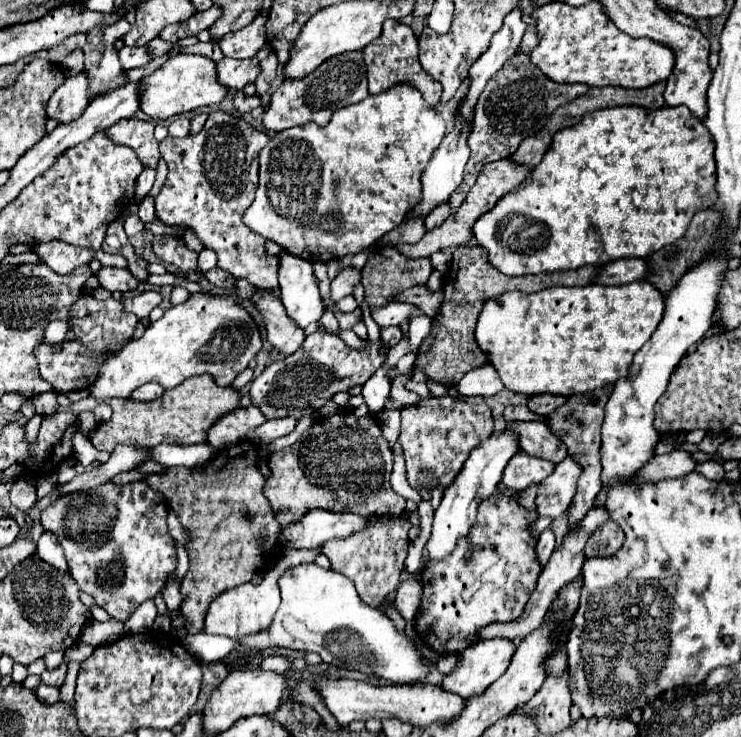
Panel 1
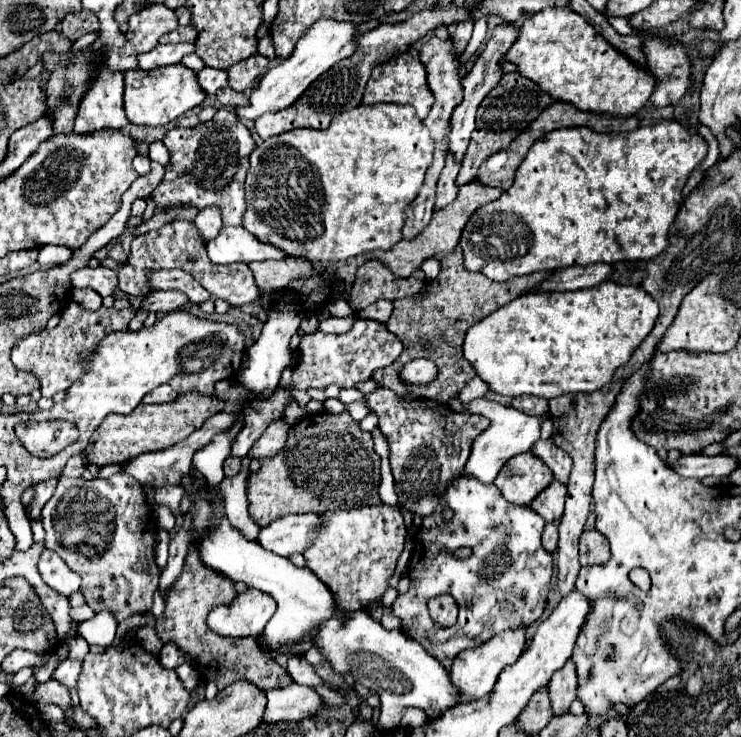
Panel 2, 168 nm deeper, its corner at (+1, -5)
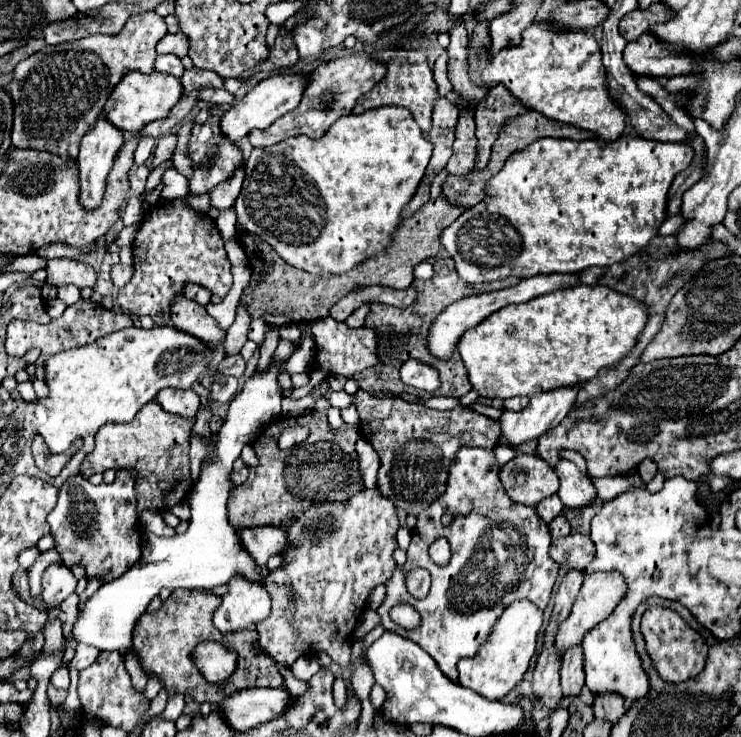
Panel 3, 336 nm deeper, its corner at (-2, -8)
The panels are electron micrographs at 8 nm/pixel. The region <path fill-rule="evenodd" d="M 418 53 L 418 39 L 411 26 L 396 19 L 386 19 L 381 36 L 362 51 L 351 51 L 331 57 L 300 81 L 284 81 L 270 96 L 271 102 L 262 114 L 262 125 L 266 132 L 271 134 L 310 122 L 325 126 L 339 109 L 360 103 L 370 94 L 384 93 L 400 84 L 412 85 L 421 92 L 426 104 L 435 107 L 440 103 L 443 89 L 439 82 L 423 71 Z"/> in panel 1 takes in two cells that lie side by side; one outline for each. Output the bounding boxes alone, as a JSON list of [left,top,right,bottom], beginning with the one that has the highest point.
[[362,19,443,107],[262,51,370,134]]

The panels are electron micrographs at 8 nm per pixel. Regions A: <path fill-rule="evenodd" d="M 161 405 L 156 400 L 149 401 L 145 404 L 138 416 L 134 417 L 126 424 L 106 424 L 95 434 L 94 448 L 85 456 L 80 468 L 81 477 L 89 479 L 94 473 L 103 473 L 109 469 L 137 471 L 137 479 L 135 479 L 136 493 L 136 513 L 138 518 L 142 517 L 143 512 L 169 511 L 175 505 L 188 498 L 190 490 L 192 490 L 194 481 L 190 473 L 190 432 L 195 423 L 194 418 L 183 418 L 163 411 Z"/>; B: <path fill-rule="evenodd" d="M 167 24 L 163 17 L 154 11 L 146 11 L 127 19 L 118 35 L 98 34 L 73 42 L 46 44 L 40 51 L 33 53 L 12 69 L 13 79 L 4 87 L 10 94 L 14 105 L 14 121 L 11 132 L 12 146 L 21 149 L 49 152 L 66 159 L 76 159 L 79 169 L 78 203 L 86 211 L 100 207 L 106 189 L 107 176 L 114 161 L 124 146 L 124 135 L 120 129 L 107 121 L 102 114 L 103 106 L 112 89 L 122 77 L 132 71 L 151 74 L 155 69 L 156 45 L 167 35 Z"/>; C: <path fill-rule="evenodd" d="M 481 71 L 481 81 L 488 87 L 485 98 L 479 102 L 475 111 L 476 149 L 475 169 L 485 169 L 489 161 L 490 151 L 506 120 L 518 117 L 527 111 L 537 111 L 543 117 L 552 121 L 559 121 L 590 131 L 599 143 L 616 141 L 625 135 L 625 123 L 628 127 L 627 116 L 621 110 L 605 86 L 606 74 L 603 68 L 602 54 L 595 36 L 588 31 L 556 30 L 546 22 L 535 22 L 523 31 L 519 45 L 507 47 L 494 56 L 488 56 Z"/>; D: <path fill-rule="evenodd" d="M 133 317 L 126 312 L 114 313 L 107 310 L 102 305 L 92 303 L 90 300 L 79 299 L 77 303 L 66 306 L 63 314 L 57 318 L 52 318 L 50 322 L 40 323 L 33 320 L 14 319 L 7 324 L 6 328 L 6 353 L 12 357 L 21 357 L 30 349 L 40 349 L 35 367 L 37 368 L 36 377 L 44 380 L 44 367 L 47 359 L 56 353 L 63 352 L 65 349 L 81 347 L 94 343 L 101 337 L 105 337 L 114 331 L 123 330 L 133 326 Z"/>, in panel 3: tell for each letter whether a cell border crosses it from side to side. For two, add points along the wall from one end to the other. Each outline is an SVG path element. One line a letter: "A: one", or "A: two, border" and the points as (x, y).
A: one
B: two, border (102, 114), (80, 139), (76, 159)
C: two, border (488, 87), (494, 84), (501, 84), (521, 104), (529, 109)
D: one

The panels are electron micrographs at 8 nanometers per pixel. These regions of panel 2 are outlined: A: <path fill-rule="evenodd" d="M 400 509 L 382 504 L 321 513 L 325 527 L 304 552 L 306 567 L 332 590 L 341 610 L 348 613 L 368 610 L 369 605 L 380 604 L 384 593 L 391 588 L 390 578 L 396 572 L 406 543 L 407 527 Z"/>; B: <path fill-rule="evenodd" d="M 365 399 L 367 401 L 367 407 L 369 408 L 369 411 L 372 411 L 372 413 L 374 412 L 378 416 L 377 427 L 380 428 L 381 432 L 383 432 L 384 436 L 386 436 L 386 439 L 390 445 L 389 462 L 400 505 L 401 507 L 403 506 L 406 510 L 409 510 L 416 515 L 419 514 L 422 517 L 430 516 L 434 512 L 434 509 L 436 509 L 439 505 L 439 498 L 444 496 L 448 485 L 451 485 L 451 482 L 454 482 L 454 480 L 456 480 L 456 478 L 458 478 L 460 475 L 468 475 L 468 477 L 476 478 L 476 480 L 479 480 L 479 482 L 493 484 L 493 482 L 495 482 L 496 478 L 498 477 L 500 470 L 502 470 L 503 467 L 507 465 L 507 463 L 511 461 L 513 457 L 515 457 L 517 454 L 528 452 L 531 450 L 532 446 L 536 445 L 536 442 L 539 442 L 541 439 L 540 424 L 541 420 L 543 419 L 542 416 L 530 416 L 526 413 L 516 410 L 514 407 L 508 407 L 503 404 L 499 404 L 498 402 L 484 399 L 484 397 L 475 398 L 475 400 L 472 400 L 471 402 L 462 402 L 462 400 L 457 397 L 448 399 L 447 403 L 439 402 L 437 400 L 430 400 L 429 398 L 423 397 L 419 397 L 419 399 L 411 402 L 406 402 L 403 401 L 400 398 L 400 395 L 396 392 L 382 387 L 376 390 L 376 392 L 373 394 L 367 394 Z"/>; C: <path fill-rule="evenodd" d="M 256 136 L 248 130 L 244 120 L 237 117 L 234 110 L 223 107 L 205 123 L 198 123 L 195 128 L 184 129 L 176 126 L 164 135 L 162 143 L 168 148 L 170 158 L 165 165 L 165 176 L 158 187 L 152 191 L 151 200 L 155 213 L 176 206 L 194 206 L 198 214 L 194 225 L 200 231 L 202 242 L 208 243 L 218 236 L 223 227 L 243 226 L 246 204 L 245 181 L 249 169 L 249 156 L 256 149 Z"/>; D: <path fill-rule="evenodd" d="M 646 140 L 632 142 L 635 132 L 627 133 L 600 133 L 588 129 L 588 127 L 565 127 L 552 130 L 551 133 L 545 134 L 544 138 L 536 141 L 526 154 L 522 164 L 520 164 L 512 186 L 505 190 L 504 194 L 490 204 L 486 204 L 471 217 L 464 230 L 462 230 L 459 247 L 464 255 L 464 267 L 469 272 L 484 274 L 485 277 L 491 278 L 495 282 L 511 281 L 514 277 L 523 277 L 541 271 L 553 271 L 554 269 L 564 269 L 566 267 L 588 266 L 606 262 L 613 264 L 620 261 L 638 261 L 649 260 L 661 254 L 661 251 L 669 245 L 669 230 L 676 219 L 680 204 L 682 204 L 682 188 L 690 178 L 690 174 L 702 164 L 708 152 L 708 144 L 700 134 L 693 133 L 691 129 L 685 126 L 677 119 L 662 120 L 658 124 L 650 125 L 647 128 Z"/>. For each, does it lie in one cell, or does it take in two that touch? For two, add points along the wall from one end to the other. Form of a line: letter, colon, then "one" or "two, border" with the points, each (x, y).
A: one
B: two, border (447, 402), (452, 410), (479, 414), (488, 421), (488, 425), (471, 443), (463, 474)
C: two, border (199, 211), (214, 205), (220, 212), (223, 226)
D: one

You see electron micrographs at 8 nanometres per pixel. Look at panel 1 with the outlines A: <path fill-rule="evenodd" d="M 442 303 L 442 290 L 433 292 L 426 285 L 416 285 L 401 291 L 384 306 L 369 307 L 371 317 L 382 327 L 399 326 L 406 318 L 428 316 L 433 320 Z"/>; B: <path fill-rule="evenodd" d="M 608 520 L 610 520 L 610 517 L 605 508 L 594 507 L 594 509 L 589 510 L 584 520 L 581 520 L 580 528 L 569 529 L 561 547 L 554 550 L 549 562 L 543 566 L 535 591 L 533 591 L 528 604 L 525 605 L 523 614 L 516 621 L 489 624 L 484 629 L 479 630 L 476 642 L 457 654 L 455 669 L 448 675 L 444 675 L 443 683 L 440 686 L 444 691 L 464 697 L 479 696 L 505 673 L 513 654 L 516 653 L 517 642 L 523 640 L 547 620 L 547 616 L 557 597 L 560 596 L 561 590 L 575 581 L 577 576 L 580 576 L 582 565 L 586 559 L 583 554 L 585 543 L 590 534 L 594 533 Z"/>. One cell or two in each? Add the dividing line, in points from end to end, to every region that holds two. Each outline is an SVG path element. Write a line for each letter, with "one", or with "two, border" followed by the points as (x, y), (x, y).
A: two, border (392, 300), (414, 305), (424, 314)
B: two, border (477, 639), (501, 636), (517, 641)

